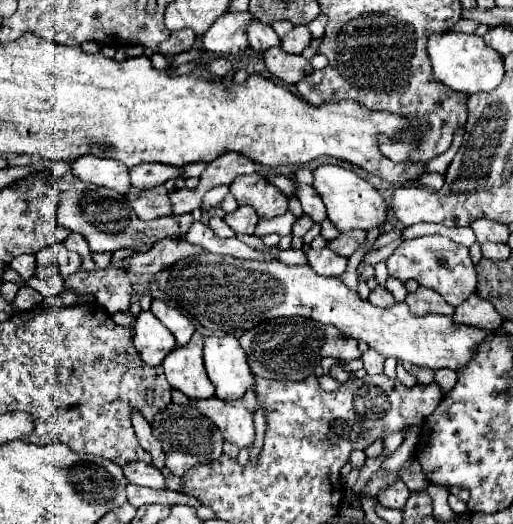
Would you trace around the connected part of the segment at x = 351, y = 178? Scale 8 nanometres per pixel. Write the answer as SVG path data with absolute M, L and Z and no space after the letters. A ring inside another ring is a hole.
M322 164L314 170L312 186L318 192L318 196L324 200L330 222L340 232L348 232L354 228L370 230L372 226L380 226L386 218L386 202L382 200L378 190L352 170L346 170L338 164Z

